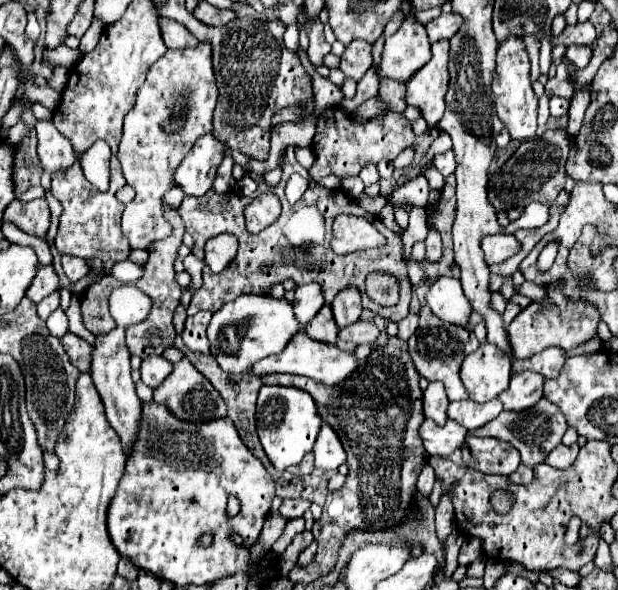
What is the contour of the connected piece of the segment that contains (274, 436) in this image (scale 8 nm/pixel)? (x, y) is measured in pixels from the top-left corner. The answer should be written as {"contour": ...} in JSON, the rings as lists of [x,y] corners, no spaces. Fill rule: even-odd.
{"contour":[[[261,386],[257,400],[257,434],[265,454],[277,470],[285,470],[303,460],[313,450],[313,442],[321,430],[321,416],[315,400],[295,386]]]}

